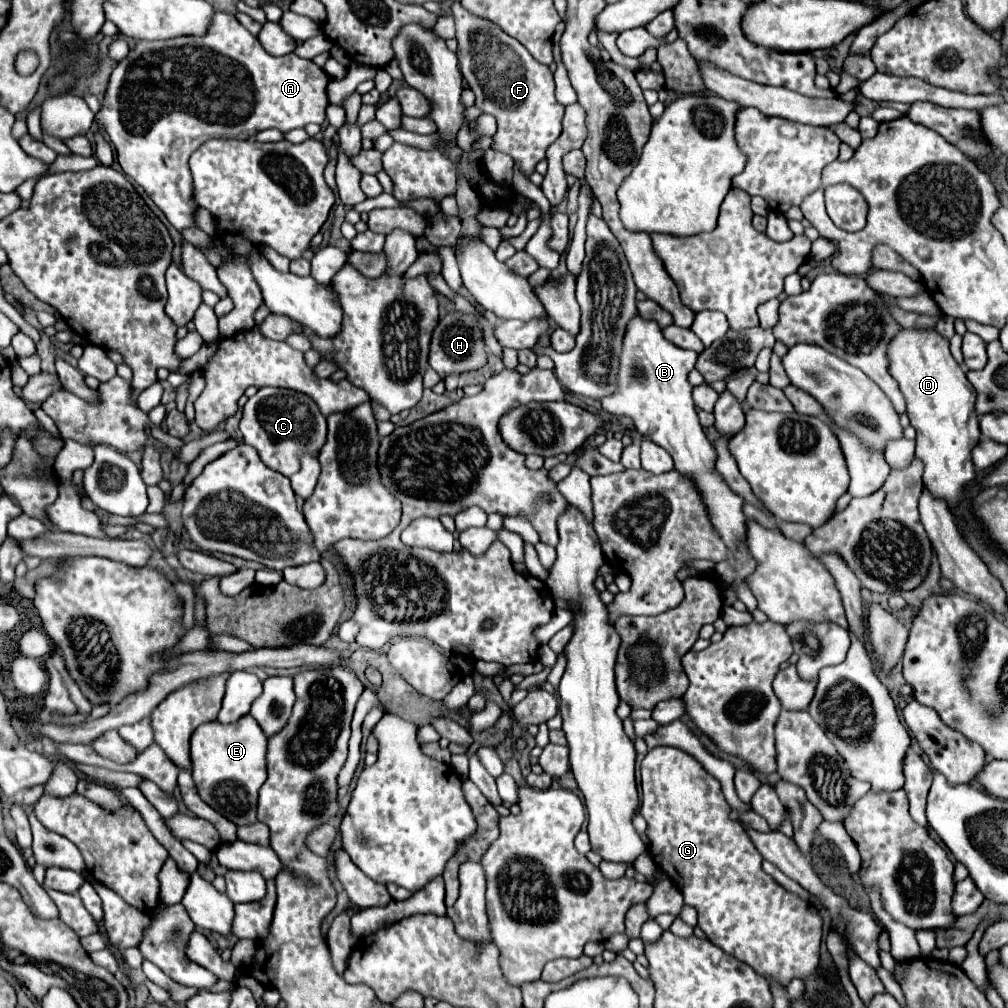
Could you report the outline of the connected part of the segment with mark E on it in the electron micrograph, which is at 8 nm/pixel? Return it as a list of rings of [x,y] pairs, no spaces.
[[[250,714],[242,716],[236,724],[220,724],[218,720],[200,724],[190,740],[190,762],[198,794],[208,806],[232,820],[236,826],[256,822],[258,790],[266,780],[266,736],[264,732],[260,732],[260,726],[256,724],[256,720],[252,720]]]

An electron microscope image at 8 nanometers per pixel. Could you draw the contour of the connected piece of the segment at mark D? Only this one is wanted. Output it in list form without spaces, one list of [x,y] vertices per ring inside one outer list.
[[[902,328],[900,332],[896,332],[892,344],[888,346],[888,366],[906,400],[910,424],[916,428],[916,458],[924,462],[924,486],[932,490],[934,496],[944,498],[950,508],[956,508],[960,502],[960,492],[968,482],[976,478],[976,468],[970,458],[970,450],[974,448],[976,440],[980,440],[978,414],[974,412],[976,392],[968,382],[964,370],[952,358],[948,340],[934,332],[934,328]]]

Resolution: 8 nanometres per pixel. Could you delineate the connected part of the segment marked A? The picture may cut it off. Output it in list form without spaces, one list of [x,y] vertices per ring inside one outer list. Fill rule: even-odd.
[[[216,12],[208,34],[202,38],[182,36],[162,42],[138,42],[114,68],[96,122],[104,126],[108,140],[116,148],[116,158],[124,174],[142,186],[168,222],[182,232],[184,228],[198,228],[194,220],[198,204],[194,202],[192,174],[188,168],[190,154],[210,138],[250,138],[266,128],[290,132],[310,122],[322,124],[328,106],[328,82],[330,76],[312,60],[304,60],[294,52],[272,56],[236,16]]]

